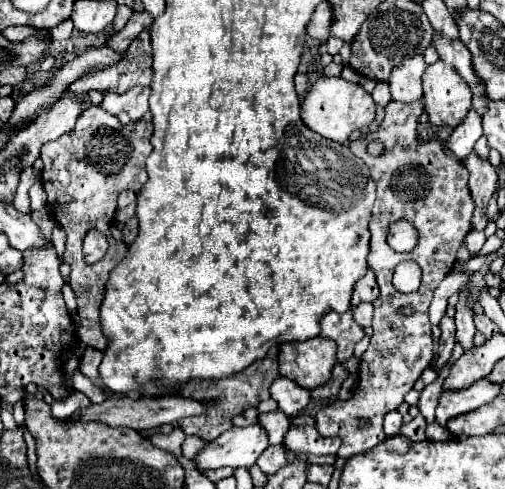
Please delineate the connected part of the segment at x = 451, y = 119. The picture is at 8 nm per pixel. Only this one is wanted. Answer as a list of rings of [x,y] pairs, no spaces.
[[[443,60],[427,66],[423,74],[425,112],[433,126],[455,128],[471,110],[471,90],[465,80]]]

